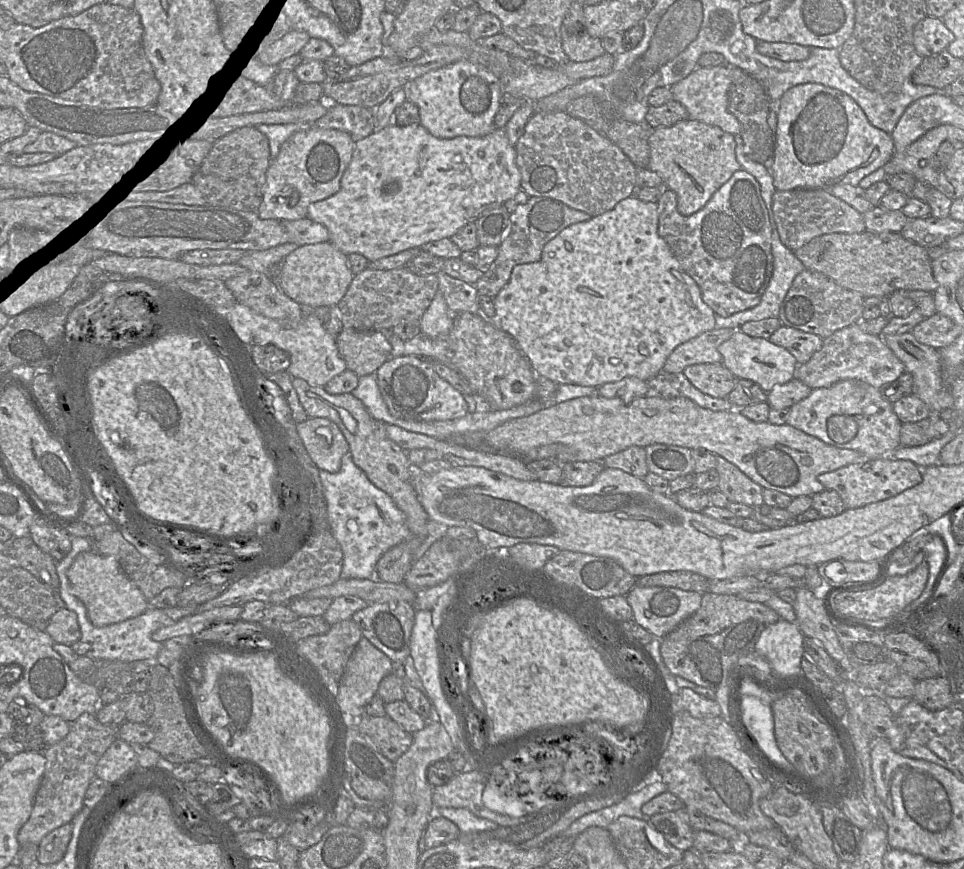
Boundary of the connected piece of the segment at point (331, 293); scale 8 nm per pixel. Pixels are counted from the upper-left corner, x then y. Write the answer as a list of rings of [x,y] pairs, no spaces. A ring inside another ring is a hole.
[[[328,242],[298,247],[282,262],[276,275],[279,289],[304,309],[337,305],[345,296],[353,278],[348,255]]]

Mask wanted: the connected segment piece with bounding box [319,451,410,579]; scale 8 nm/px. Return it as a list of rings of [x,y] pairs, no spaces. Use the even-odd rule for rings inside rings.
[[[350,451],[342,458],[339,472],[320,470],[319,474],[326,498],[329,530],[343,553],[340,578],[374,578],[379,558],[409,538],[410,530],[404,513],[386,492],[376,487],[356,466]]]

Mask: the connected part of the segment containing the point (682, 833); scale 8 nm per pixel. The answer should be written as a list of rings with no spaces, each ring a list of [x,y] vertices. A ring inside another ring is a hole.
[[[686,808],[652,815],[650,823],[674,847],[683,852],[693,849],[694,830],[689,823]]]

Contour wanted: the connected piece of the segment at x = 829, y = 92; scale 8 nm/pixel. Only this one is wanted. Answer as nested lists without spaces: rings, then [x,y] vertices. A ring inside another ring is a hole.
[[[805,83],[788,89],[780,99],[772,166],[776,190],[859,185],[864,177],[884,167],[894,153],[891,134],[873,126],[857,102],[840,90]]]

